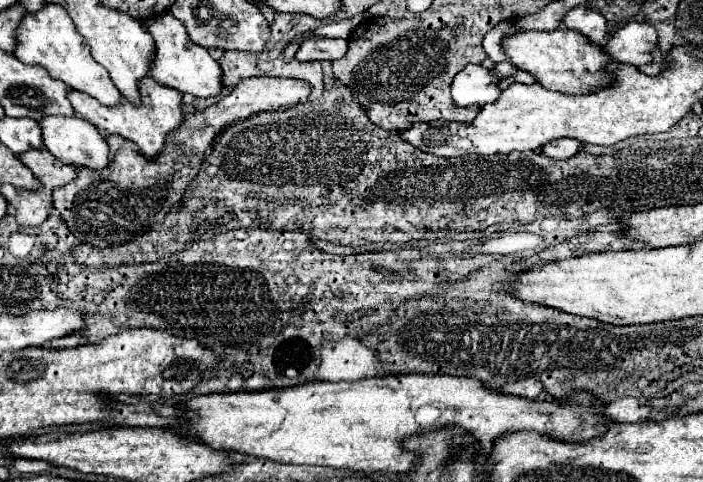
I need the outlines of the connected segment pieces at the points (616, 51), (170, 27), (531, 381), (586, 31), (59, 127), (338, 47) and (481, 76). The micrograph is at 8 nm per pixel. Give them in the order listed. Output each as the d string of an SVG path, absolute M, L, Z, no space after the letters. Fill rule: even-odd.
M627 22L619 30L615 30L601 48L615 62L643 66L651 62L651 50L655 44L657 32L653 26L641 22Z
M165 12L155 20L149 20L145 28L155 38L155 62L151 66L151 78L155 78L161 86L175 88L195 98L219 98L223 94L225 84L219 62L213 60L205 48L199 48L187 40L187 32L183 32L183 24L179 24L179 20Z
M523 378L523 380L515 380L513 384L505 384L501 390L515 396L537 398L543 392L543 384L537 378Z
M585 6L569 10L563 18L563 26L583 34L591 44L603 44L607 36L607 20L597 10Z
M49 116L47 120L39 122L43 132L43 144L55 158L61 162L73 164L77 168L91 168L91 170L103 170L109 162L109 146L107 140L99 134L99 130L93 124L87 124L85 120L73 116L73 118L61 118L61 116Z
M311 38L303 42L295 54L299 62L313 60L339 60L347 52L347 40L343 38Z
M467 64L451 84L451 98L461 108L465 106L485 106L499 98L499 90L495 88L497 78L479 64Z

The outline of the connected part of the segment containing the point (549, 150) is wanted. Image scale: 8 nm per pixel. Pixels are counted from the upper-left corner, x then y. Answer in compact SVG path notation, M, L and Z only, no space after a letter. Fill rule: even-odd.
M553 140L543 146L543 154L553 160L569 160L579 150L579 140Z

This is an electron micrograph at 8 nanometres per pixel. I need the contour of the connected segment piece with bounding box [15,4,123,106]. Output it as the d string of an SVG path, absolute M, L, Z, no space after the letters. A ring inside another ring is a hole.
M47 4L39 12L25 14L25 18L17 28L15 56L23 64L43 66L51 78L63 80L73 90L85 92L105 106L117 106L123 100L121 92L115 88L113 80L107 76L103 66L91 60L91 52L87 52L87 42L83 40L83 36L79 36L79 32L73 26L73 20L59 4Z

